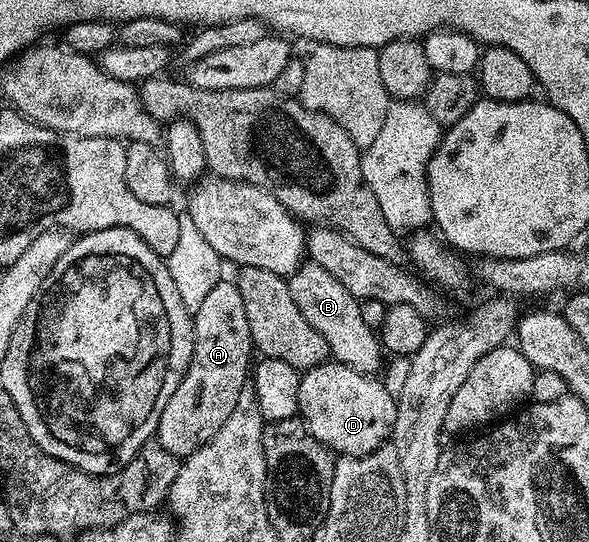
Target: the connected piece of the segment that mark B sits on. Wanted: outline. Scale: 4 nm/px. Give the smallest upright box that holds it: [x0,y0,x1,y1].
[287,264,382,374]

